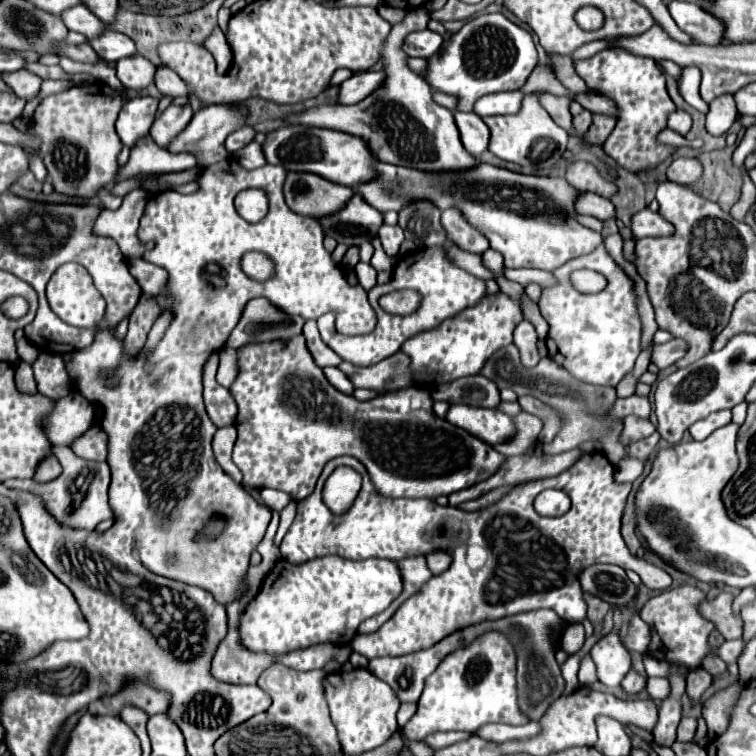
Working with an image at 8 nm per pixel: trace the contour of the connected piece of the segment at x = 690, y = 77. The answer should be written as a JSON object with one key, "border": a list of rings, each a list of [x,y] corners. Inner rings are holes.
{"border":[[[684,68],[682,78],[680,78],[680,94],[684,100],[700,110],[702,114],[708,112],[708,102],[700,98],[700,68]]]}

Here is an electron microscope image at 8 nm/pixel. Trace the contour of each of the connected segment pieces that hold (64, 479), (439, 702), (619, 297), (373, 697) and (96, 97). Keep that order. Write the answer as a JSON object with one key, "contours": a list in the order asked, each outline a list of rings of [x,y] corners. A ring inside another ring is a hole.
{"contours":[[[[58,456],[58,460],[62,464],[62,474],[58,478],[54,478],[52,482],[40,484],[32,478],[28,478],[28,480],[14,478],[4,484],[8,488],[22,488],[22,490],[42,496],[50,514],[66,526],[92,526],[92,530],[94,530],[98,522],[114,518],[114,512],[108,504],[108,486],[110,486],[108,464],[106,462],[88,462],[88,460],[82,460],[76,456]]],[[[500,632],[482,634],[468,648],[454,650],[434,674],[428,676],[424,692],[418,700],[416,714],[404,726],[410,740],[422,740],[432,732],[446,730],[478,730],[490,722],[526,724],[526,716],[518,708],[516,690],[516,655],[509,640]]],[[[598,246],[588,256],[566,262],[554,272],[554,276],[558,278],[558,286],[542,290],[542,298],[538,302],[544,320],[550,324],[546,338],[550,358],[582,382],[616,386],[634,368],[640,354],[642,330],[630,278],[622,272],[622,268],[616,266],[604,246]],[[580,268],[600,272],[608,280],[608,286],[598,294],[580,294],[570,282],[570,274]]],[[[358,668],[352,672],[334,672],[324,678],[324,694],[330,706],[332,722],[340,734],[340,742],[346,752],[360,754],[382,746],[398,728],[396,712],[400,700],[394,690],[376,678],[370,670]]],[[[92,82],[84,86],[72,86],[60,94],[48,96],[32,114],[34,124],[30,126],[30,134],[36,134],[40,138],[40,156],[44,160],[44,166],[48,170],[48,176],[54,184],[56,192],[64,192],[70,196],[94,196],[100,188],[114,182],[118,172],[118,152],[122,150],[122,142],[114,130],[118,112],[122,110],[126,102],[126,96],[120,90],[114,90],[106,86],[104,82]]]]}

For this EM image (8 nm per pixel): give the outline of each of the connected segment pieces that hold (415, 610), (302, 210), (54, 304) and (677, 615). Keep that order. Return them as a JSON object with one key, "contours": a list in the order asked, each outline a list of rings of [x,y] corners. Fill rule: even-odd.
{"contours":[[[[582,452],[562,474],[516,484],[498,502],[474,512],[464,512],[452,506],[438,506],[428,498],[382,498],[372,486],[362,462],[356,462],[352,456],[338,456],[324,466],[316,490],[298,502],[294,522],[280,544],[280,552],[282,558],[292,564],[330,554],[350,560],[402,560],[434,550],[448,552],[452,564],[446,572],[432,576],[380,630],[374,634],[358,634],[352,640],[352,648],[370,660],[380,656],[404,656],[408,652],[426,650],[470,624],[538,608],[554,610],[564,622],[582,622],[586,618],[586,602],[582,598],[578,574],[584,566],[596,562],[612,562],[624,570],[634,570],[650,590],[668,588],[672,584],[668,572],[632,556],[620,536],[620,518],[628,494],[630,482],[620,484],[614,480],[614,466],[602,452]],[[338,466],[350,466],[362,476],[360,494],[350,510],[340,516],[332,514],[320,496],[326,478]],[[546,488],[562,490],[572,500],[572,508],[564,516],[544,518],[536,514],[532,506],[534,498]],[[468,546],[470,566],[466,564]]],[[[286,172],[284,196],[292,212],[302,216],[328,216],[338,212],[354,194],[352,188],[328,182],[318,174]]],[[[80,264],[60,266],[48,282],[46,296],[48,296],[50,308],[56,312],[56,316],[60,316],[64,322],[68,322],[72,326],[92,328],[102,320],[102,316],[106,312],[106,302],[102,300],[100,292],[94,288],[92,278],[88,276],[88,272]]],[[[678,586],[678,588],[672,588],[672,590],[666,590],[662,594],[658,594],[656,598],[650,598],[646,602],[646,606],[642,608],[640,612],[640,618],[650,626],[652,630],[652,642],[650,642],[650,648],[648,652],[658,658],[658,660],[664,660],[664,662],[682,662],[688,670],[696,670],[704,656],[710,654],[710,652],[716,652],[726,664],[730,662],[736,662],[736,658],[740,656],[742,648],[744,648],[744,642],[738,638],[738,640],[726,640],[718,650],[710,650],[708,646],[708,636],[710,632],[716,628],[710,620],[706,620],[698,606],[704,602],[706,594],[702,590],[698,590],[696,586]]]]}

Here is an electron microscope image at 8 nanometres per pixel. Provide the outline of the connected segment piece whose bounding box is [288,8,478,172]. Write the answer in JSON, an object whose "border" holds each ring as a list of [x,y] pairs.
{"border":[[[420,8],[416,12],[408,12],[402,22],[392,26],[392,32],[382,48],[384,72],[388,78],[380,90],[376,90],[374,94],[352,106],[340,106],[340,104],[316,106],[312,110],[288,118],[288,124],[320,126],[320,128],[332,128],[360,136],[368,142],[370,150],[378,156],[380,162],[388,162],[396,166],[408,166],[424,172],[468,170],[468,166],[476,166],[478,158],[472,158],[464,150],[452,112],[438,106],[432,100],[430,86],[424,82],[422,76],[418,76],[408,68],[406,54],[402,52],[404,36],[426,28],[428,20],[430,20],[430,12],[426,8]]]}

